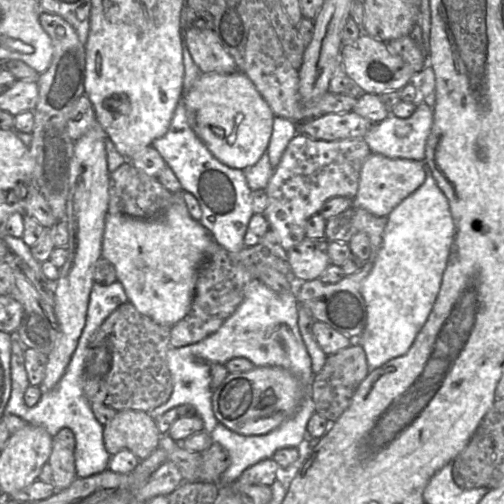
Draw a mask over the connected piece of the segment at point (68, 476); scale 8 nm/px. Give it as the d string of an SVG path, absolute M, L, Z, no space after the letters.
M53 437L52 451L48 459L52 468L52 485L57 492L69 487L77 479L74 452Z

